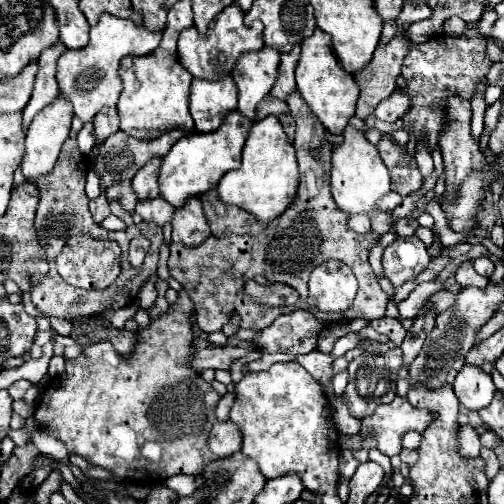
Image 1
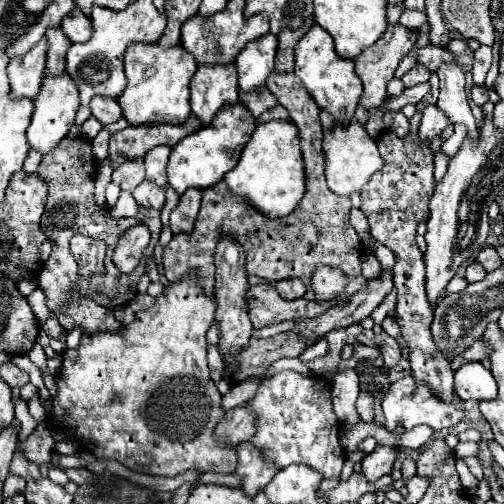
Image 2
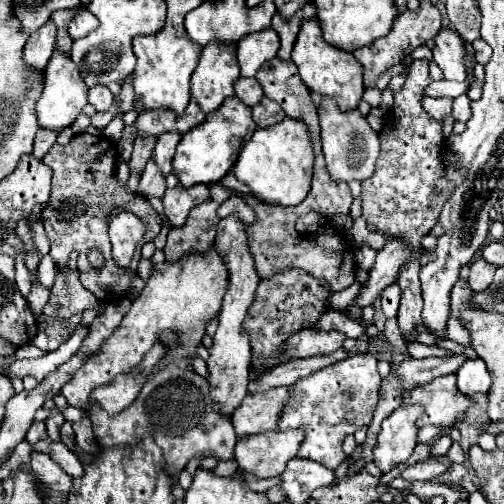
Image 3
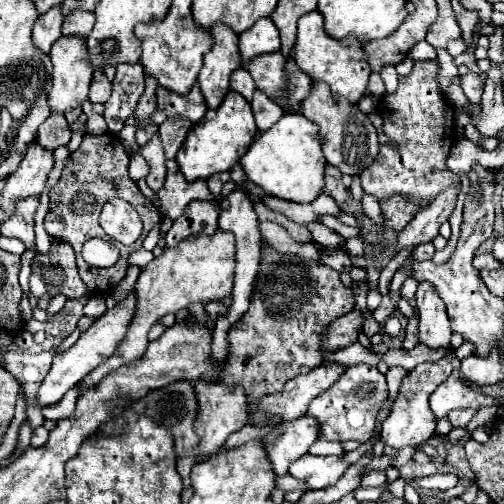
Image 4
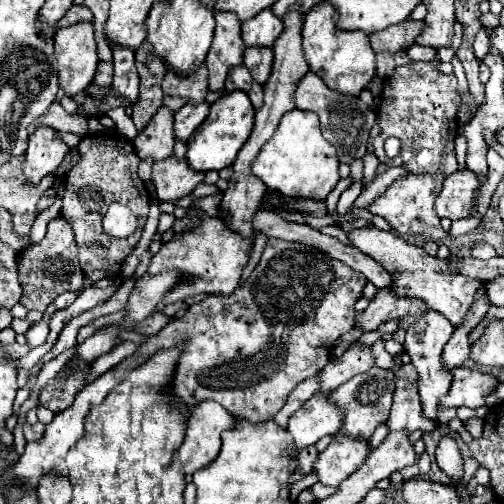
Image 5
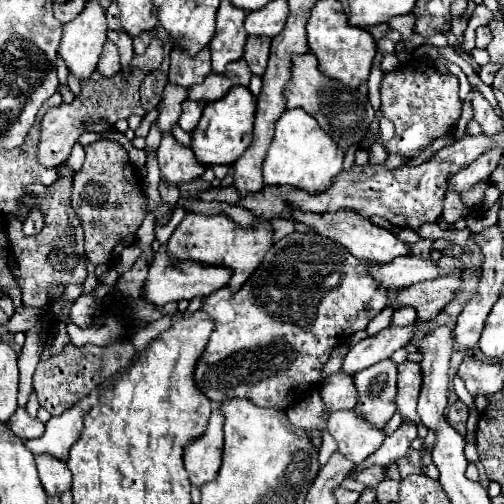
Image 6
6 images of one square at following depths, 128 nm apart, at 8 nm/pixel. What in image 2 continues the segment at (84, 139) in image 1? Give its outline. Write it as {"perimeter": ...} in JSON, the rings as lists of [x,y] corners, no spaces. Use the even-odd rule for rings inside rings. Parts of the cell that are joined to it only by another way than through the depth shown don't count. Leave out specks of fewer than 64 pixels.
{"perimeter":[[[90,116],[90,118],[82,124],[82,136],[88,138],[88,140],[92,140],[100,130],[102,130],[102,124],[100,124],[94,116]]]}

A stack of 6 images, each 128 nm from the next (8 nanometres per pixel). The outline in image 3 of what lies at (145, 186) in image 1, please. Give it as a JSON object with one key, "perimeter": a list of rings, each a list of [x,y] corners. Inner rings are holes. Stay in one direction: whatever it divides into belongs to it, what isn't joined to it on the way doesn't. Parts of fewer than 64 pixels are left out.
{"perimeter":[[[176,130],[174,132],[164,132],[164,136],[158,136],[156,148],[154,148],[154,160],[164,174],[168,174],[172,170],[172,156],[174,156],[174,150],[176,150],[180,138],[182,136]]]}

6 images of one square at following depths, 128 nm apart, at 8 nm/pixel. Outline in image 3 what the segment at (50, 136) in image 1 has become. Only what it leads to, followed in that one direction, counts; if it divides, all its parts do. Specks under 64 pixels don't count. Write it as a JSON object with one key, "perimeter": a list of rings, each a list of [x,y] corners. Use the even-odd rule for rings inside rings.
{"perimeter":[[[54,50],[48,66],[46,66],[46,86],[42,92],[42,98],[36,104],[36,112],[38,112],[38,126],[42,128],[50,128],[50,130],[62,130],[66,126],[70,126],[76,116],[82,112],[82,108],[88,104],[86,100],[86,84],[80,78],[80,68],[70,60],[70,56],[66,52],[58,52]]]}

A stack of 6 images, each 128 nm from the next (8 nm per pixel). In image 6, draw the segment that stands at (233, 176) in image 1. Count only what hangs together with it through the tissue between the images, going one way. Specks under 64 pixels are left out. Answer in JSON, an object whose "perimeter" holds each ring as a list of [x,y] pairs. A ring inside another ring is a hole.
{"perimeter":[[[302,108],[286,110],[276,122],[276,134],[264,160],[264,184],[268,186],[294,186],[306,192],[322,192],[330,180],[342,172],[344,152],[338,144],[320,128],[320,124]]]}

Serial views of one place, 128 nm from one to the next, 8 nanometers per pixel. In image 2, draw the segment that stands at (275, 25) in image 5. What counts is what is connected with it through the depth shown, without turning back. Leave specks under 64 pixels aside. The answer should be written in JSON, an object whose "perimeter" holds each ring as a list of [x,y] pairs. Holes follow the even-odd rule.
{"perimeter":[[[264,34],[246,44],[240,56],[236,56],[238,84],[244,92],[252,92],[266,82],[268,74],[274,70],[276,44],[278,38],[274,34]]]}

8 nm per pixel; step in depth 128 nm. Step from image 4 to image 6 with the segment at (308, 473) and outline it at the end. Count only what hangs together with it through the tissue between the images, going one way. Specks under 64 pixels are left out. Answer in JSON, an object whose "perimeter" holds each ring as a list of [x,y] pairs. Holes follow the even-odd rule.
{"perimeter":[[[338,410],[328,416],[328,430],[334,430],[338,450],[352,462],[360,464],[366,456],[376,452],[384,442],[384,428],[372,426],[354,410]]]}

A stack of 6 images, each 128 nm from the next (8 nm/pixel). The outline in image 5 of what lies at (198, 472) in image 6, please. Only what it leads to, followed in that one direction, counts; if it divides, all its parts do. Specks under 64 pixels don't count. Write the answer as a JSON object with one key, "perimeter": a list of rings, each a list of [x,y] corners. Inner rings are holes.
{"perimeter":[[[202,402],[192,410],[186,438],[178,450],[178,458],[188,476],[206,468],[220,452],[220,434],[230,430],[234,416],[218,402]]]}

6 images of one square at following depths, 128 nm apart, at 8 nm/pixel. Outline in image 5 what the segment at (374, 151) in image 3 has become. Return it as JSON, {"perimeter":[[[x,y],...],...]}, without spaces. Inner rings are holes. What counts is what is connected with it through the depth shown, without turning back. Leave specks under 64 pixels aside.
{"perimeter":[[[306,72],[304,78],[300,80],[296,92],[294,92],[294,104],[300,110],[310,110],[310,112],[318,114],[322,134],[338,150],[338,160],[340,162],[350,164],[356,158],[364,158],[364,154],[368,152],[366,148],[368,148],[372,126],[376,122],[376,114],[358,96],[340,94],[336,90],[330,90],[314,72]]]}

